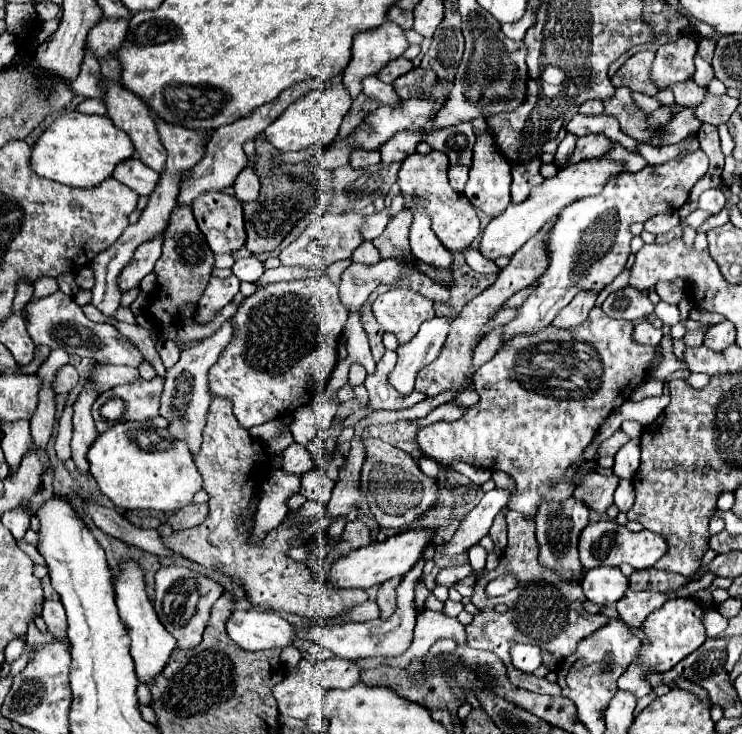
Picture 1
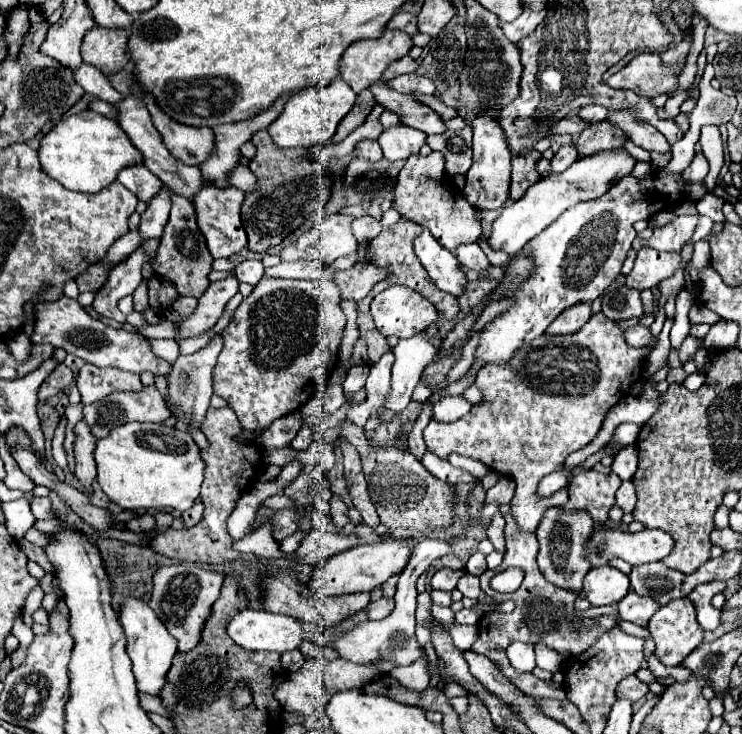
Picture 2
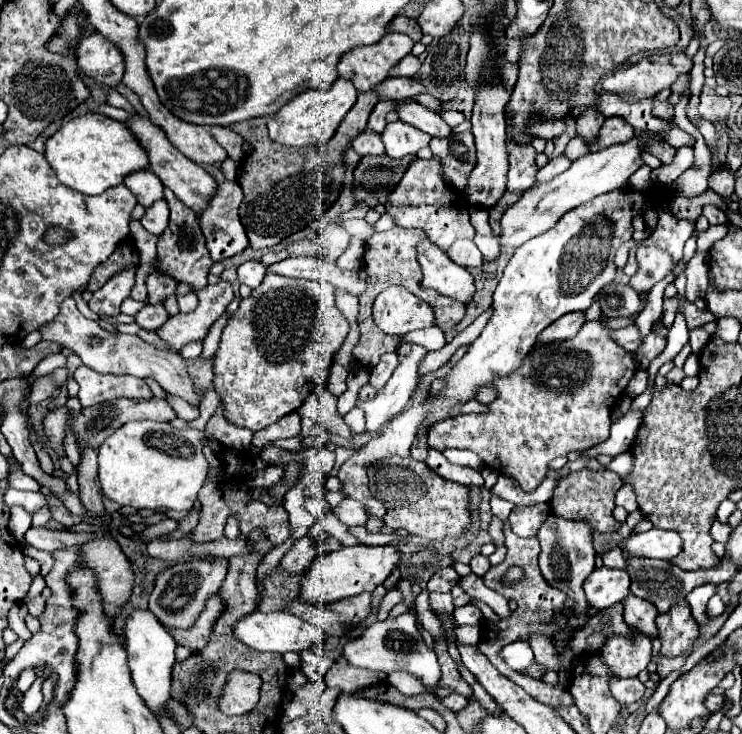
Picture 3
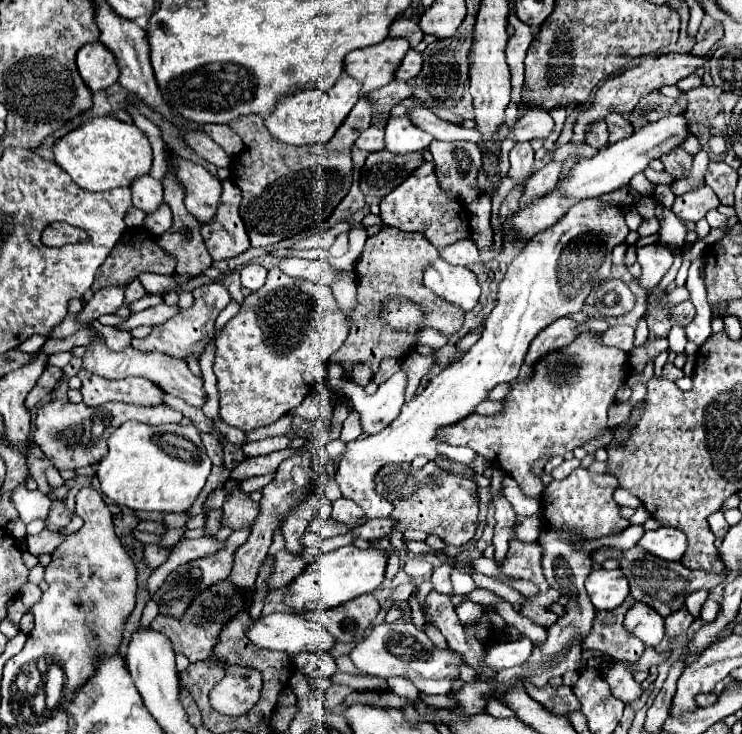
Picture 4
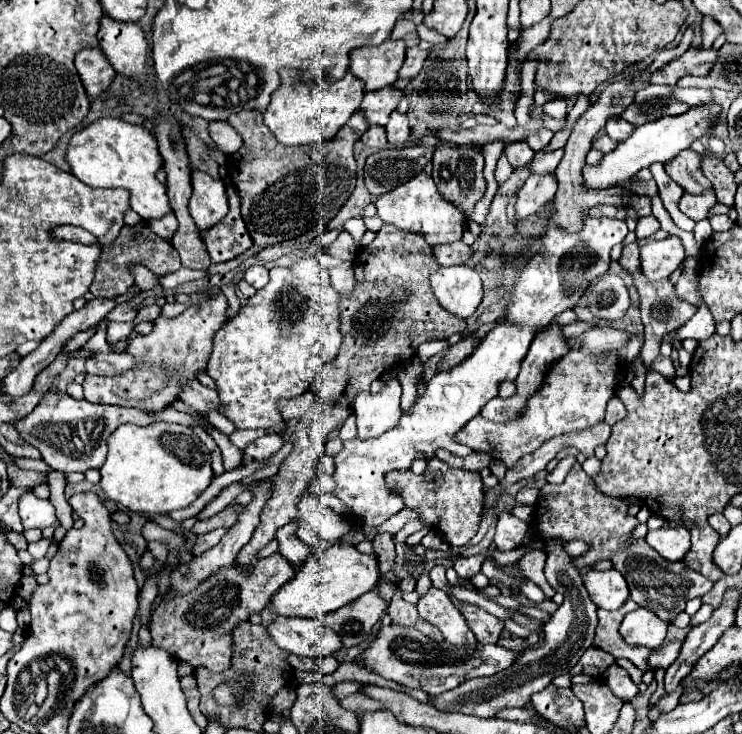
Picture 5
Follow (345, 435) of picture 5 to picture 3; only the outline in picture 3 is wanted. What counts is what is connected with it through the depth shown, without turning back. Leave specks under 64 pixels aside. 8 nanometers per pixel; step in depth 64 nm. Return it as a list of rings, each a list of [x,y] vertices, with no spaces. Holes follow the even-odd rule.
[[[352,408],[346,416],[344,416],[344,422],[352,428],[354,434],[362,434],[364,432],[364,422],[366,422],[366,416],[360,408]]]

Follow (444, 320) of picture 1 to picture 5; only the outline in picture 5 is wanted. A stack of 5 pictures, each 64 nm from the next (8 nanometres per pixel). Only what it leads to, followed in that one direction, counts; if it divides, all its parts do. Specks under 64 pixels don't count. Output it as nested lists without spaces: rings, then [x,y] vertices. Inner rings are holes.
[[[396,376],[390,378],[378,394],[362,390],[354,394],[354,414],[360,440],[380,436],[398,424],[402,414],[400,396],[402,384]]]

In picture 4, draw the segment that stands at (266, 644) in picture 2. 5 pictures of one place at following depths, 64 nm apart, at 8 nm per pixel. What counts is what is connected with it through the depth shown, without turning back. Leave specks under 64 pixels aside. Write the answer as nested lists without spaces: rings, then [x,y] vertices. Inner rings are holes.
[[[292,612],[292,614],[268,614],[268,616],[260,616],[258,620],[254,620],[248,628],[246,628],[246,636],[248,640],[262,650],[278,650],[278,652],[288,652],[290,656],[296,656],[300,652],[328,652],[334,646],[334,638],[332,634],[322,628],[316,622],[308,622],[304,620],[300,614]]]

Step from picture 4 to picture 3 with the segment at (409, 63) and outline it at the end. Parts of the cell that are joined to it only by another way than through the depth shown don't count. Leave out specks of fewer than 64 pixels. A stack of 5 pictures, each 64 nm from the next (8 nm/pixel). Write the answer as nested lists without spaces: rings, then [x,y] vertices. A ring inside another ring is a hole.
[[[408,54],[396,66],[392,66],[390,76],[416,76],[418,68],[420,68],[420,60],[416,56]]]

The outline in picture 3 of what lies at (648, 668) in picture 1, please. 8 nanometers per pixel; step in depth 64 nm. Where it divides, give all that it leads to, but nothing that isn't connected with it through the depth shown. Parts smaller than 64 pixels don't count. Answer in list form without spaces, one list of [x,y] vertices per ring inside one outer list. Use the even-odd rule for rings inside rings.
[[[678,600],[672,608],[656,618],[658,640],[662,642],[660,654],[664,658],[678,658],[690,652],[690,642],[700,636],[700,626],[696,624],[692,610],[686,600]],[[624,678],[624,680],[612,680],[610,684],[610,690],[612,690],[612,696],[622,704],[622,706],[628,706],[632,702],[638,702],[646,688],[642,682],[638,682],[638,678]]]

